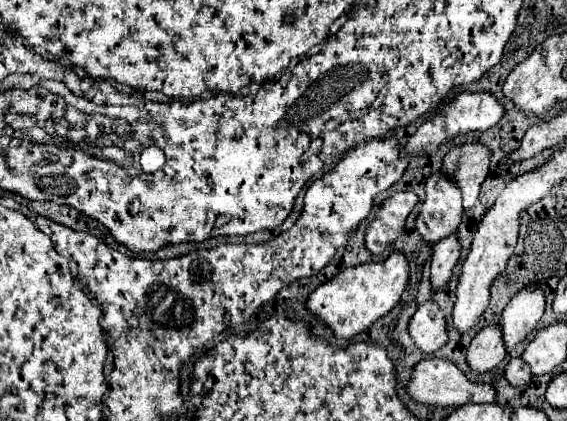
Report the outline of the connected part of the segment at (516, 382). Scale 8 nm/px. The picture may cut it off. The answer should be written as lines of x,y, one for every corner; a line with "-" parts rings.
512,357
510,363
504,369
504,377
514,387
526,387
530,383
530,379
532,379
532,373
530,373
530,367
524,363
522,357

